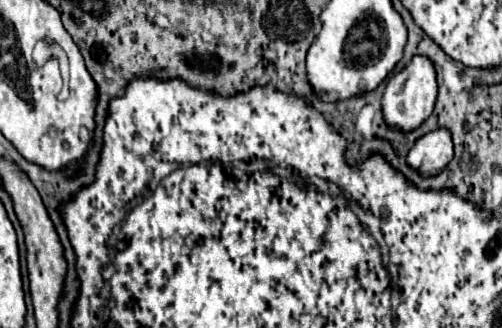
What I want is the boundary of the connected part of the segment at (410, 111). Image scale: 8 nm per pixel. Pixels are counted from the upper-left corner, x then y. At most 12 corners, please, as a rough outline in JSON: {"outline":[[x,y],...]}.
{"outline":[[414,57],[390,77],[384,123],[418,129],[436,103],[436,71]]}

